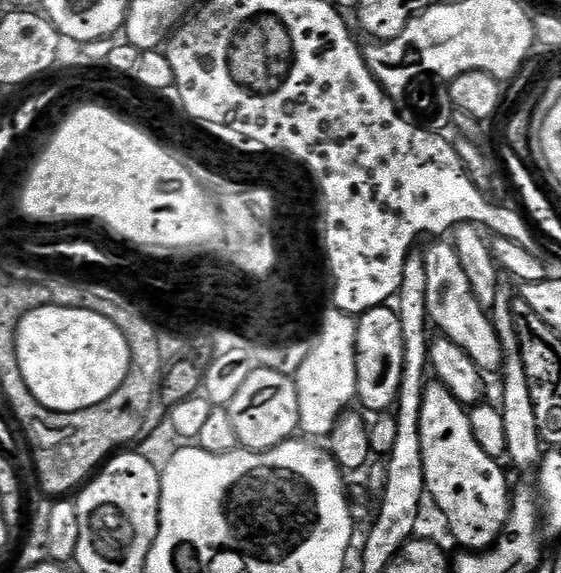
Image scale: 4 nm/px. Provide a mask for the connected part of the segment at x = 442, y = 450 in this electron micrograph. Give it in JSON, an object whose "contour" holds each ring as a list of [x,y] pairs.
{"contour":[[[428,383],[421,402],[421,458],[425,462],[426,495],[441,506],[445,518],[455,536],[456,545],[463,550],[486,550],[504,535],[511,513],[512,489],[507,489],[507,476],[498,459],[485,454],[473,436],[468,409],[453,398],[444,384]]]}

